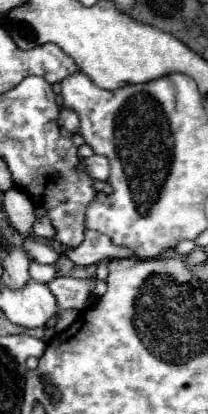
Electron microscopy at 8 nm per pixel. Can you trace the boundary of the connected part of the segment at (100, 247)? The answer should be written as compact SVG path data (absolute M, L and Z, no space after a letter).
M86 230L86 238L84 242L74 248L74 250L66 250L66 256L74 262L74 264L100 264L112 258L132 258L136 252L128 246L116 246L106 234L100 234L96 230Z

